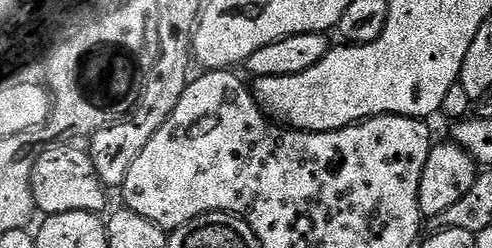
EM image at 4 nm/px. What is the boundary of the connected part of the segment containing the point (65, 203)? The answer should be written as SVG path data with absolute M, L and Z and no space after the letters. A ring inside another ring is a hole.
M53 142L42 147L36 156L37 160L32 161L31 190L38 213L54 216L67 212L103 212L107 190L95 170L90 153L75 151L66 142Z

